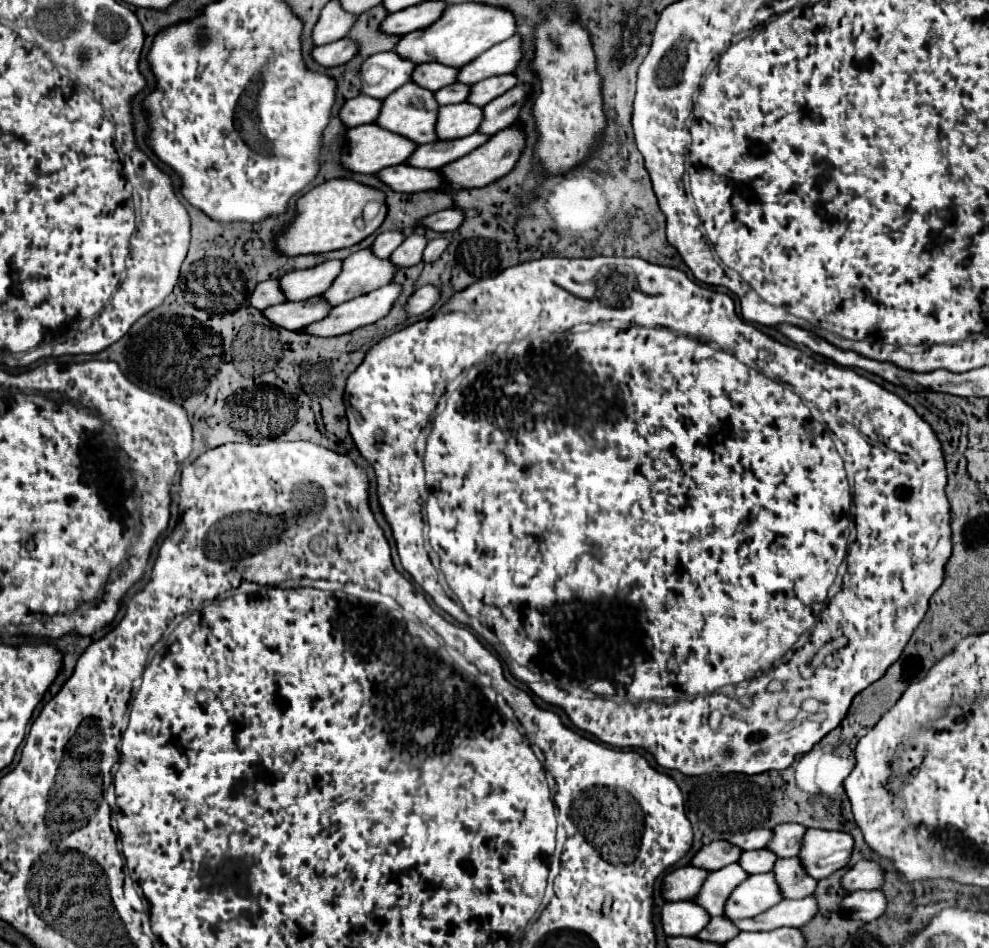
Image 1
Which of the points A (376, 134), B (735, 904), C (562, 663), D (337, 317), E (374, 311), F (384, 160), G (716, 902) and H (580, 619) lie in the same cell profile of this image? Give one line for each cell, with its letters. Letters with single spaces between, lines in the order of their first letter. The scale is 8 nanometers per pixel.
A F
B
C H
D E
G

